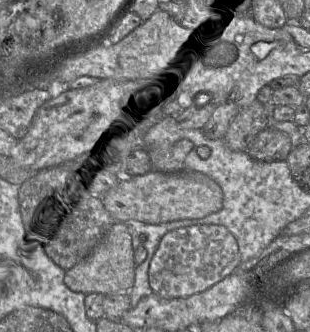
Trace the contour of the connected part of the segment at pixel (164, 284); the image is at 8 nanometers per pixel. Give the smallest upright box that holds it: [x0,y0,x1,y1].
[149,225,240,299]

